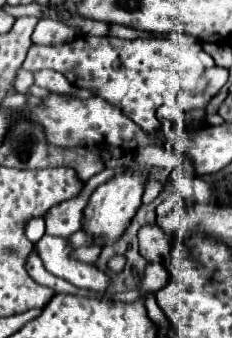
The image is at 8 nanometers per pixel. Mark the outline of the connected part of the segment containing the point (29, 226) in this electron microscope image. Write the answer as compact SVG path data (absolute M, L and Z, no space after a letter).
M30 218L24 224L24 232L26 232L26 238L36 244L44 236L44 218Z

